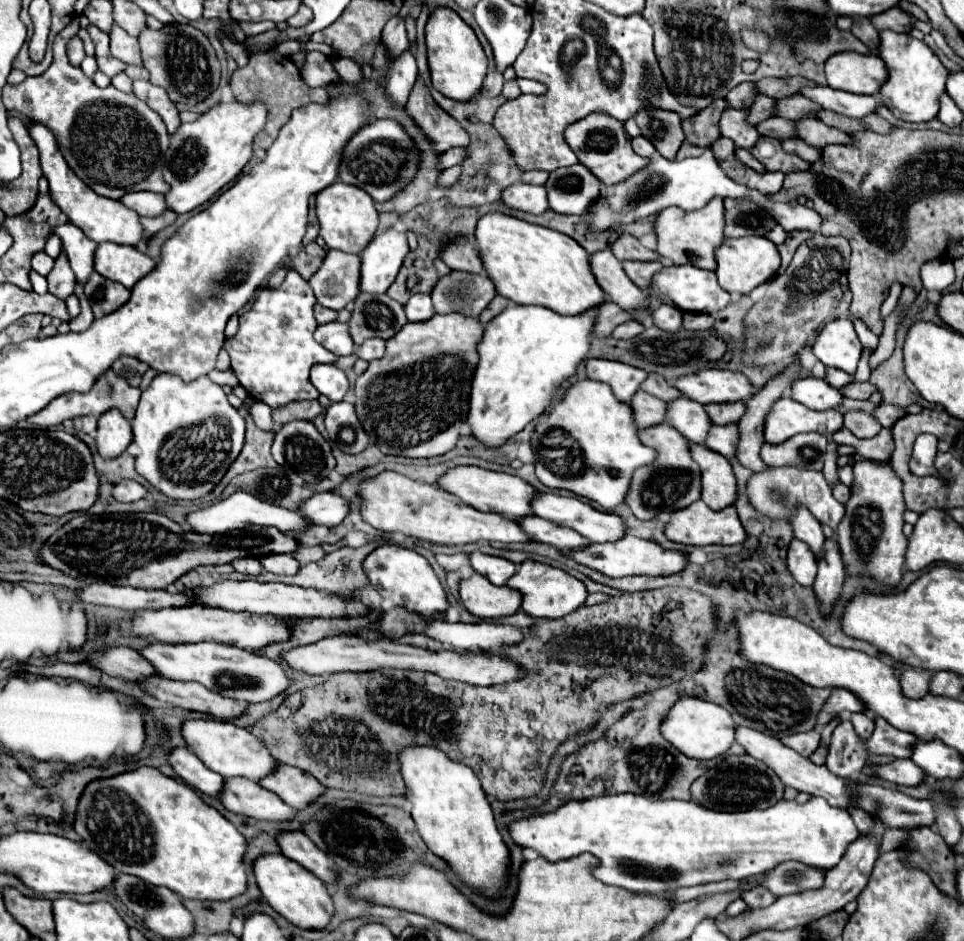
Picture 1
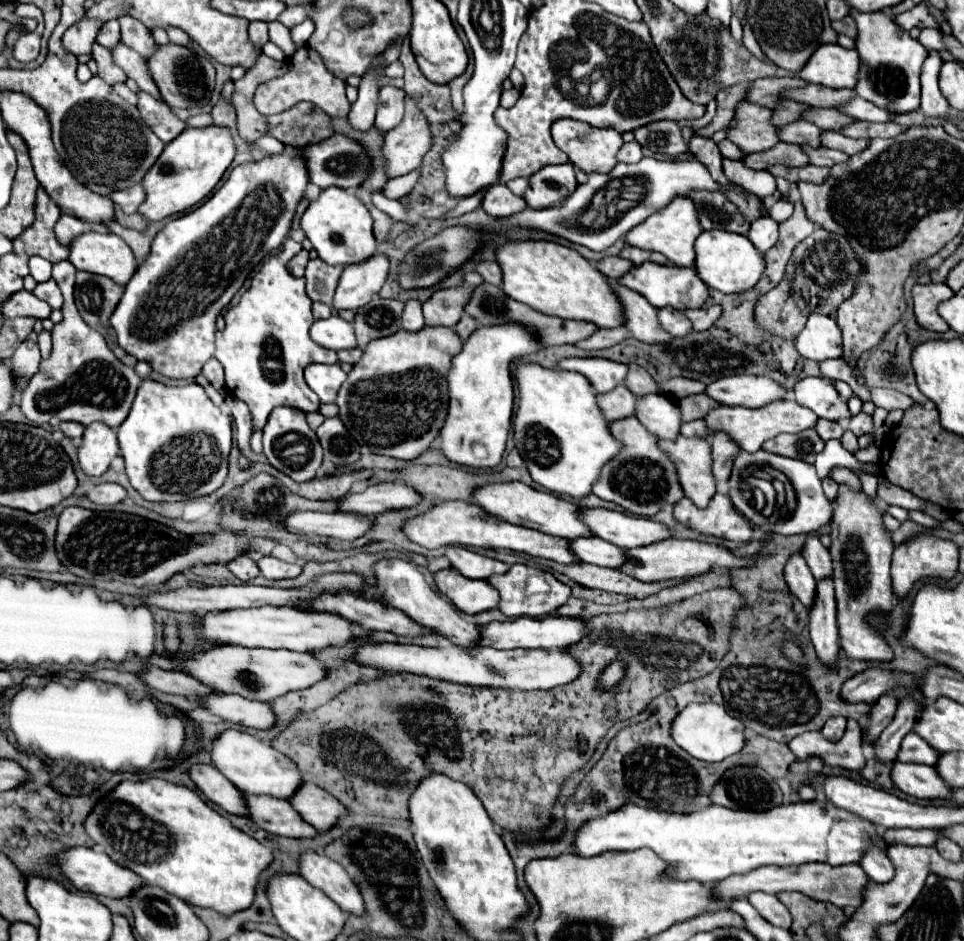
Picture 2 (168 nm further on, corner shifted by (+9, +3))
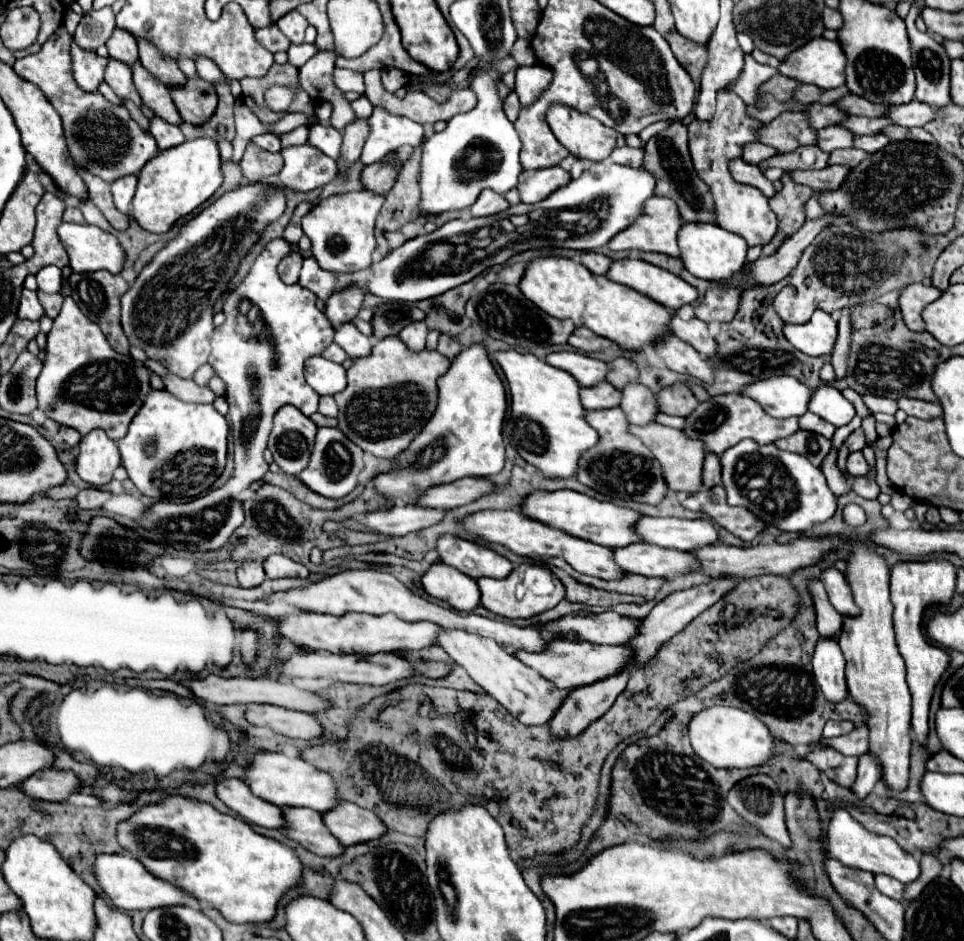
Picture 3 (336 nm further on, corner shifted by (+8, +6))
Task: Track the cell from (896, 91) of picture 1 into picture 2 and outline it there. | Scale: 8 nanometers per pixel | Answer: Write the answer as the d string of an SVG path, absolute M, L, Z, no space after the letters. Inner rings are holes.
M850 9L858 25L856 51L860 55L858 83L854 91L874 103L876 107L888 109L892 113L908 113L920 105L920 67L926 59L926 49L918 39L912 39L908 31L900 29L890 15L884 11L878 13L860 13Z

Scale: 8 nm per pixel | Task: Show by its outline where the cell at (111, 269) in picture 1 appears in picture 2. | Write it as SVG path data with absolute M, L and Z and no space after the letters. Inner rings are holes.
M82 233L70 243L70 263L78 271L106 275L126 285L136 271L132 249L114 233Z

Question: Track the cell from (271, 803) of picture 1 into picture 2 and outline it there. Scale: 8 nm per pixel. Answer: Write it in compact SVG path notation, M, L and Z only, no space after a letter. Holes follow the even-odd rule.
M244 795L244 799L248 807L248 819L252 819L264 831L294 839L316 837L316 829L306 823L288 801L268 795Z

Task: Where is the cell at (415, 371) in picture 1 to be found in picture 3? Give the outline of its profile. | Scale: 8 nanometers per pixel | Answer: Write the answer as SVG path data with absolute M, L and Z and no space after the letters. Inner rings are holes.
M399 336L379 340L369 356L355 358L347 370L347 388L335 394L339 428L359 448L373 456L399 456L425 428L437 408L437 378L447 372L451 360L437 350L409 350Z

